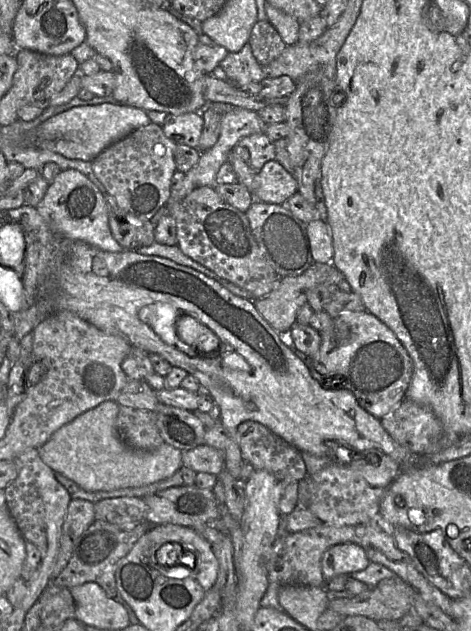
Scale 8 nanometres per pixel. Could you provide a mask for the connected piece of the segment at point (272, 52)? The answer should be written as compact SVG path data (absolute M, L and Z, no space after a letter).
M257 21L252 27L248 44L259 64L266 65L280 56L286 44L269 21Z

